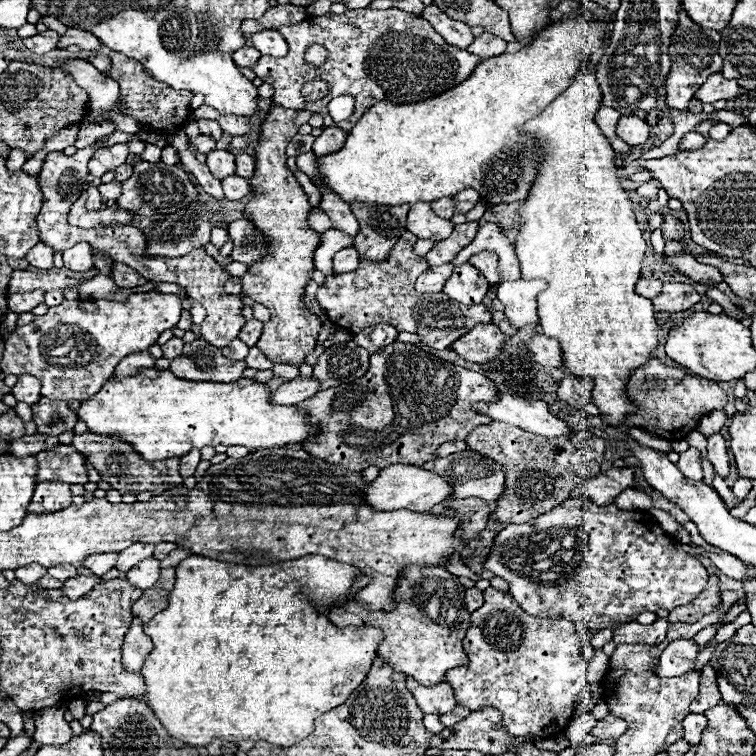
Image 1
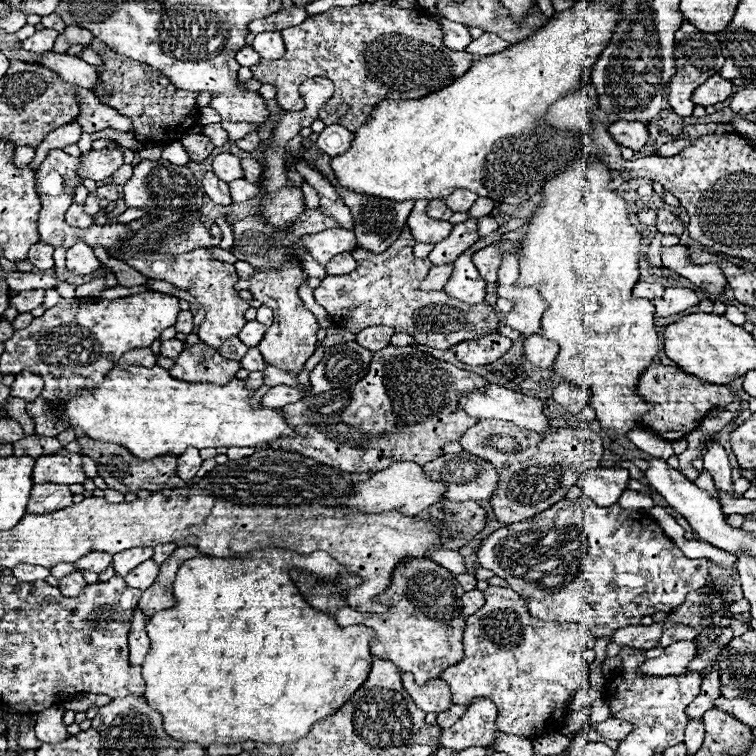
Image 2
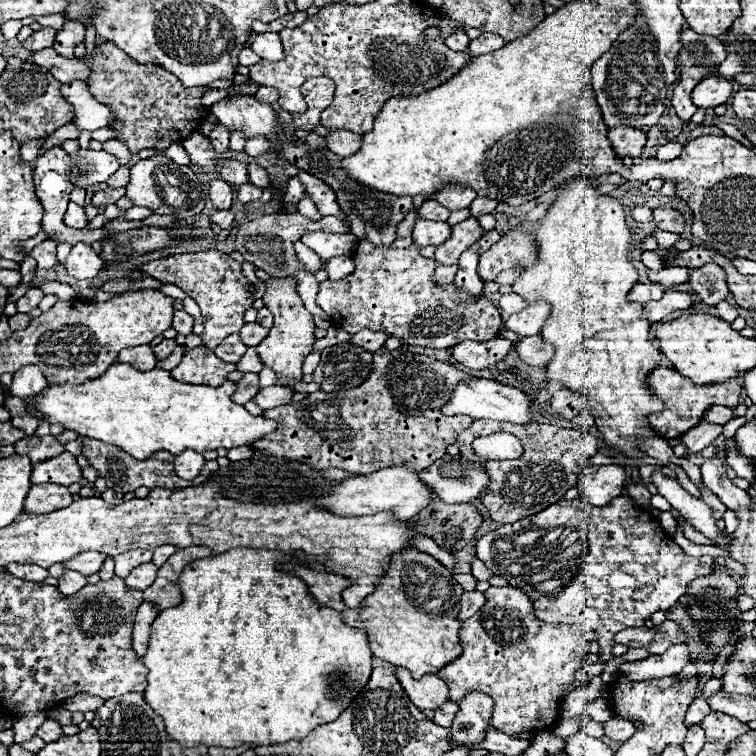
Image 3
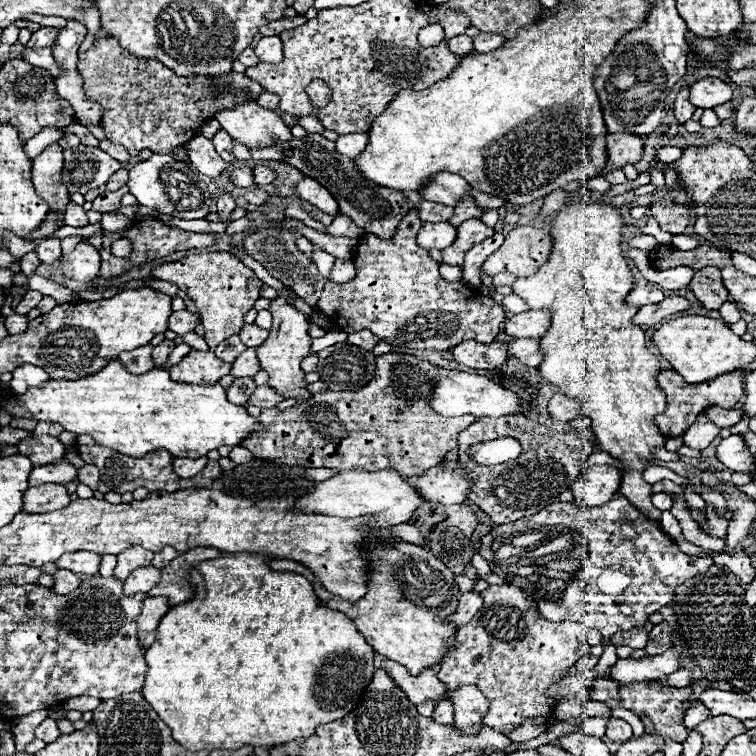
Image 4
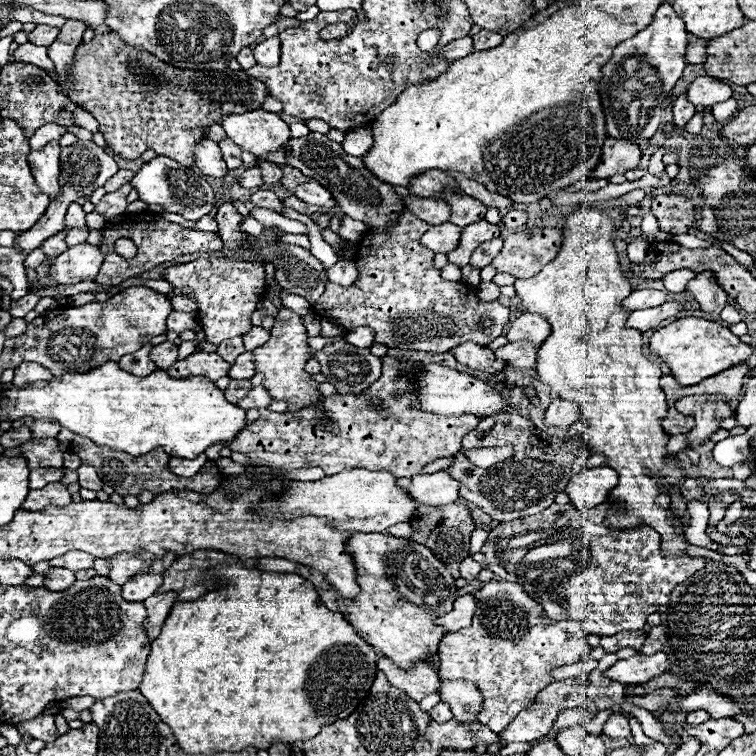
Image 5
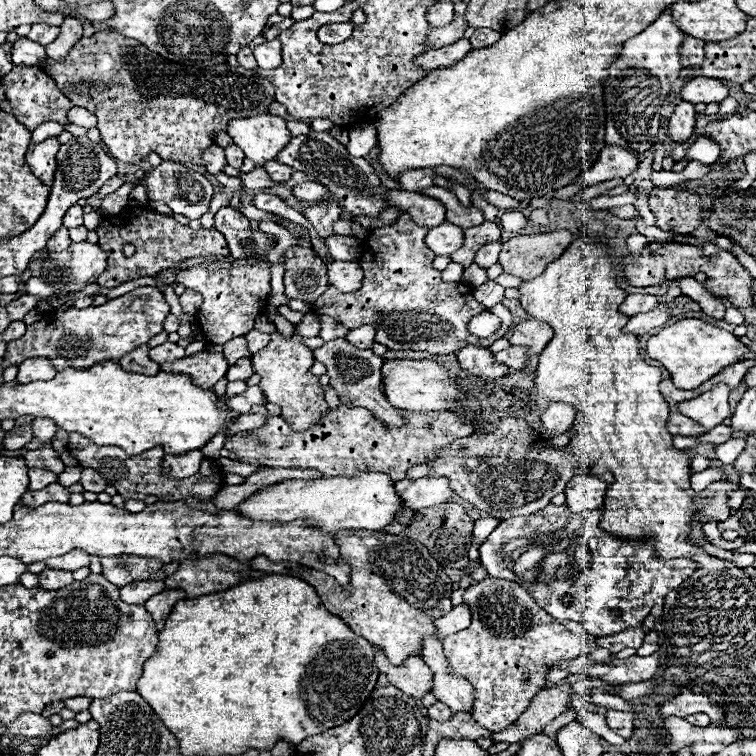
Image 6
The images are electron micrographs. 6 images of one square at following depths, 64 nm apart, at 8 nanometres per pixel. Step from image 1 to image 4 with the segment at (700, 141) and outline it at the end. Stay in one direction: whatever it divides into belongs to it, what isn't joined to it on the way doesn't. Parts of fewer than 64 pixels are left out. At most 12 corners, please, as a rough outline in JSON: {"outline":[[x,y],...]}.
{"outline":[[666,146],[658,152],[664,164],[672,164],[682,156],[680,148]]}

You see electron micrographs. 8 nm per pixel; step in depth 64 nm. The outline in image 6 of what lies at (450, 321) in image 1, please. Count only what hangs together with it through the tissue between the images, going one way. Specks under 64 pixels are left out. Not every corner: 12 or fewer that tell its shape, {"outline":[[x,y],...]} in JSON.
{"outline":[[406,212],[372,230],[362,288],[312,304],[390,350],[448,356],[488,348],[468,332],[488,308],[432,268],[428,230]]}

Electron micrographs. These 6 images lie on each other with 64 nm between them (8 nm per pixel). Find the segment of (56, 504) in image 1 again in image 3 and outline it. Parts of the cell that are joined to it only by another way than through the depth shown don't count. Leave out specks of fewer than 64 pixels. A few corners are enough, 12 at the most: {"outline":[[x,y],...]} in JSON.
{"outline":[[32,486],[24,512],[46,514],[66,508],[66,486]]}

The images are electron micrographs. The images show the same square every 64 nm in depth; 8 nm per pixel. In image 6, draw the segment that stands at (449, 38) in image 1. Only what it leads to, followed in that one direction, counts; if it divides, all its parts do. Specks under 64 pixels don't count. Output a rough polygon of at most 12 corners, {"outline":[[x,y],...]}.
{"outline":[[462,38],[442,50],[414,58],[426,72],[460,62],[470,50]]}

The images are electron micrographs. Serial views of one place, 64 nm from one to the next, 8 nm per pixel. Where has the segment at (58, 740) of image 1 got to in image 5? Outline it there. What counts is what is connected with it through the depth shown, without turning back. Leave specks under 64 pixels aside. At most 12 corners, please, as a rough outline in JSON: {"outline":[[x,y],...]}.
{"outline":[[36,716],[18,724],[32,738],[54,742],[54,716]]}

